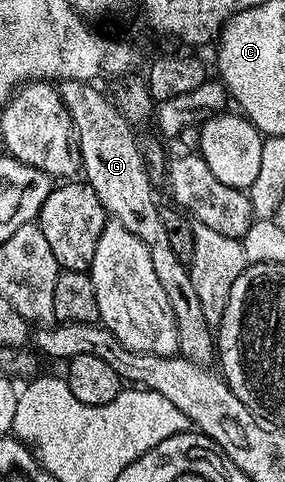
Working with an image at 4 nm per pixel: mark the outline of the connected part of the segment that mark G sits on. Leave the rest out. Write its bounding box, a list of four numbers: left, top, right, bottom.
[59,80,218,365]

